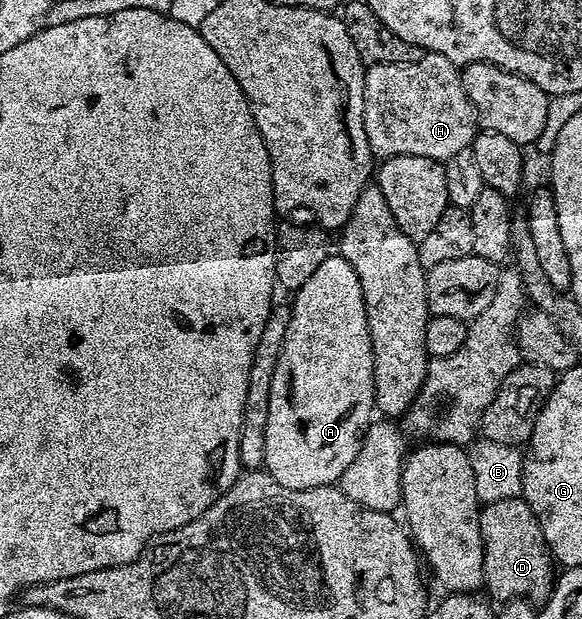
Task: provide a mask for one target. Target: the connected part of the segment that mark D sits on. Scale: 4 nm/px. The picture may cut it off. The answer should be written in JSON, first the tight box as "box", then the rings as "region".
{"box":[480,495,558,602],"region":[[[523,495],[484,504],[480,509],[480,533],[484,551],[484,588],[493,601],[507,602],[517,597],[533,602],[548,599],[558,568],[538,518],[524,501]]]}

